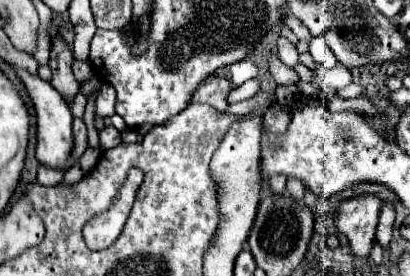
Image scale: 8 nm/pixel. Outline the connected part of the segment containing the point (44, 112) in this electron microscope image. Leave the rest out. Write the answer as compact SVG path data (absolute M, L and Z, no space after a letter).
M17 70L17 76L23 80L33 104L35 104L35 112L37 112L37 160L43 166L49 168L57 168L57 170L65 170L67 162L71 158L71 150L73 150L73 130L71 130L71 110L67 108L67 104L63 102L61 94L45 80L41 80L39 76L33 76L25 70Z

